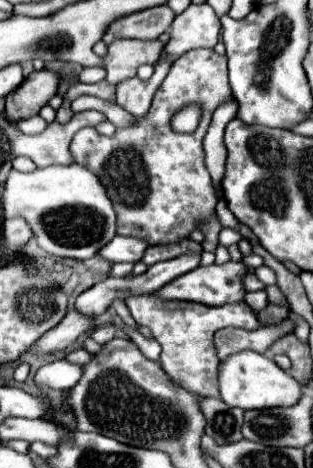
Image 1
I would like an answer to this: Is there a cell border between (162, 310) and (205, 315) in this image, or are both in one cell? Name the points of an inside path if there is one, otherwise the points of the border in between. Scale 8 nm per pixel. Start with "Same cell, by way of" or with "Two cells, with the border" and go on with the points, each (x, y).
Same cell, by way of (191, 334)

